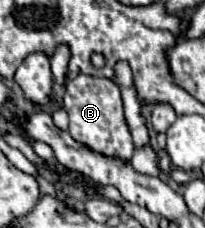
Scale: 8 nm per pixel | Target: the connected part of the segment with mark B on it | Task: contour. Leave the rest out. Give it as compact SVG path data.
M79 74L65 84L65 112L69 116L69 134L87 148L111 156L129 160L133 156L133 140L123 116L123 102L119 86L107 78L95 78Z

